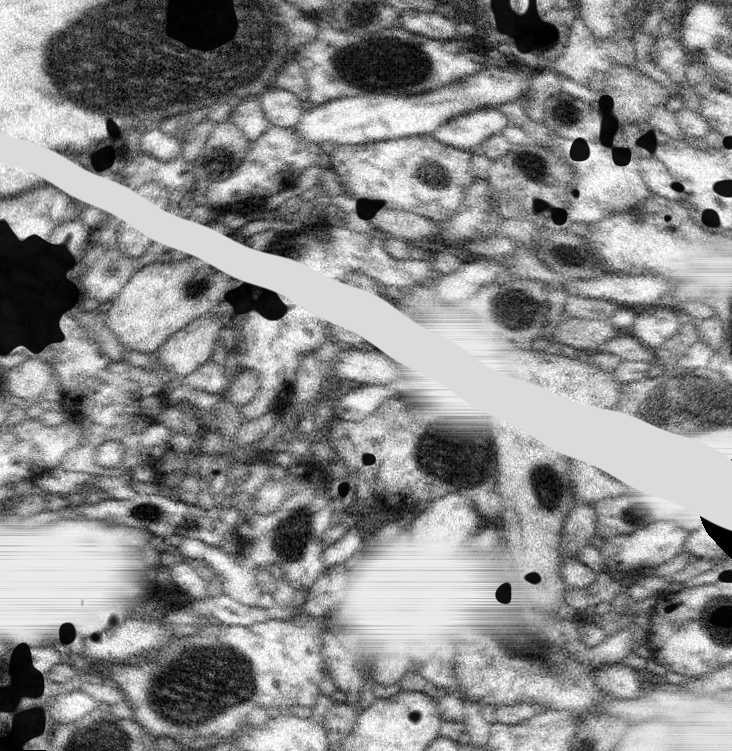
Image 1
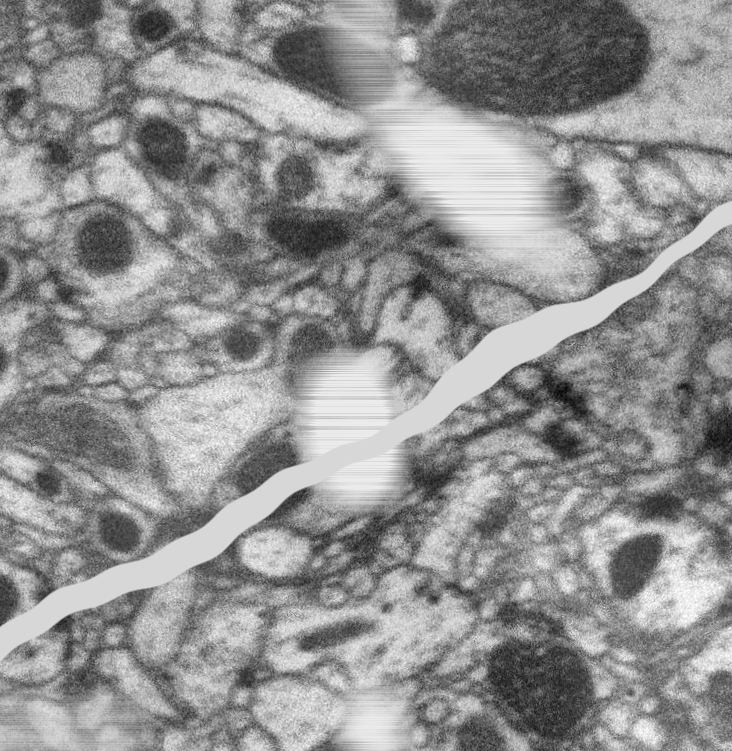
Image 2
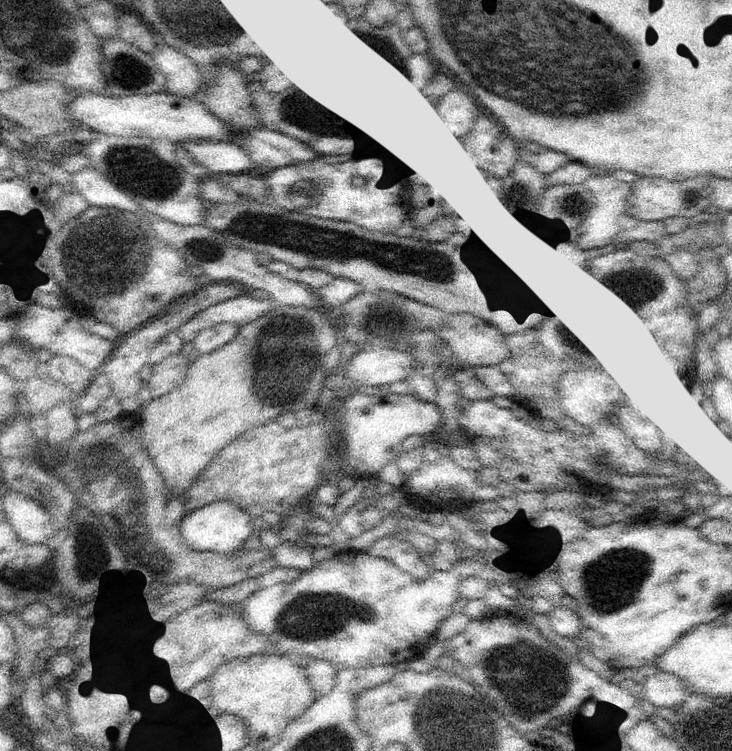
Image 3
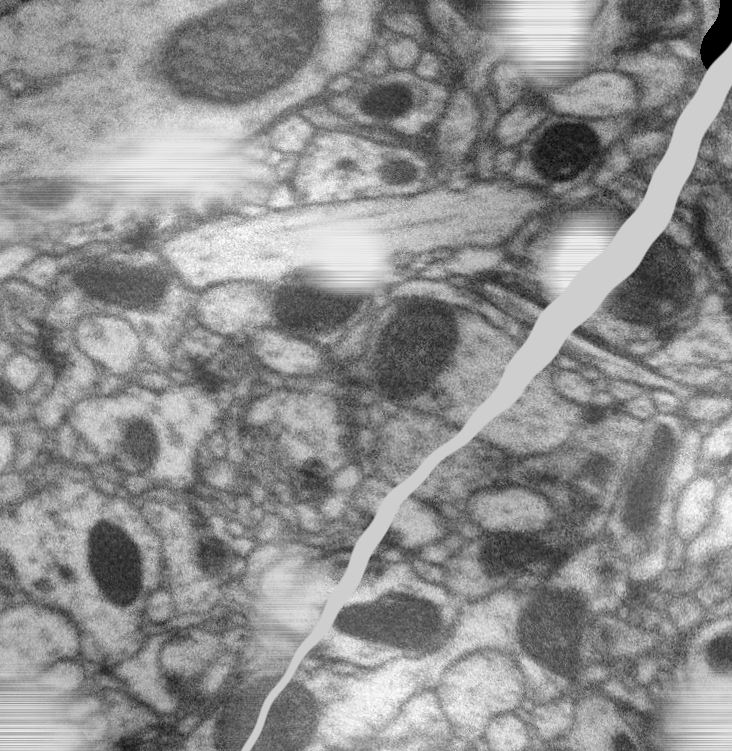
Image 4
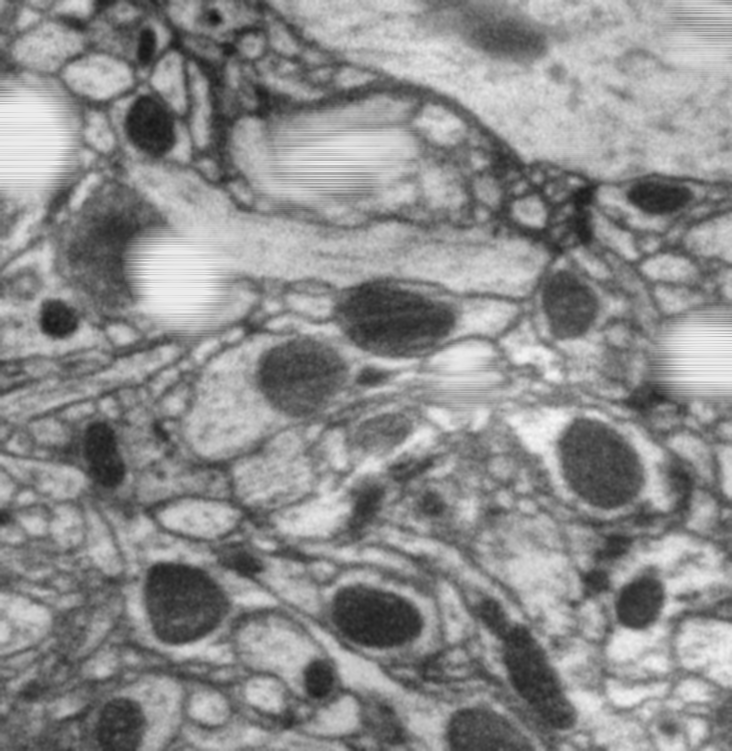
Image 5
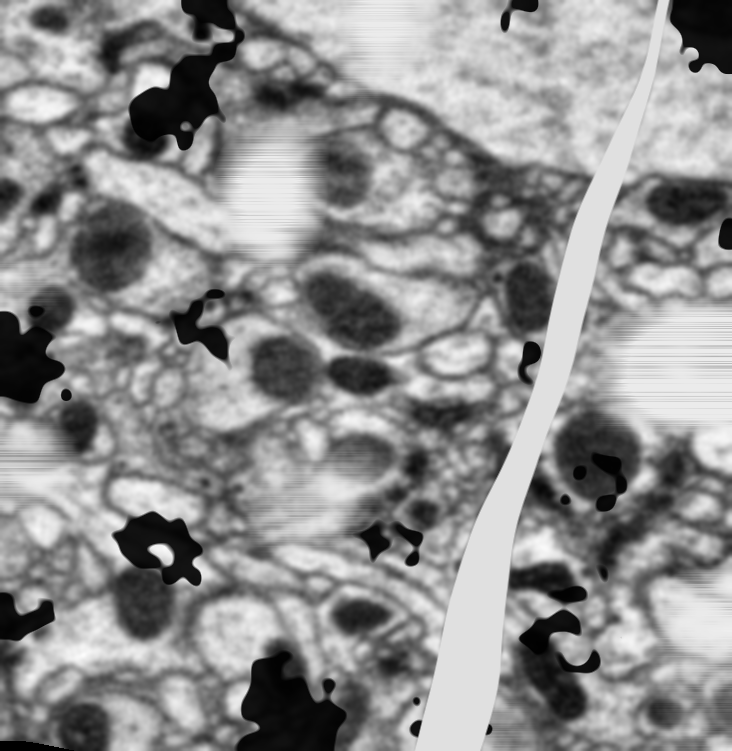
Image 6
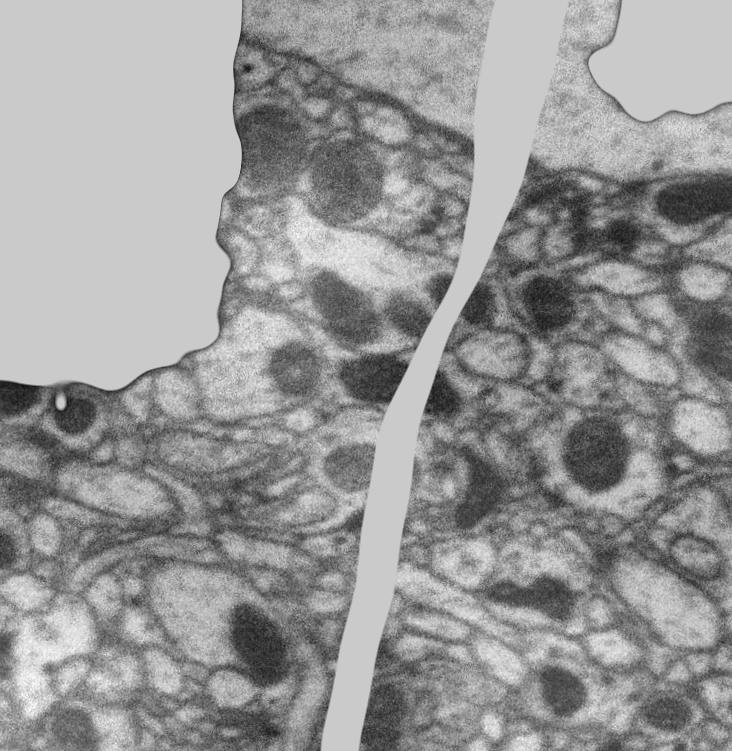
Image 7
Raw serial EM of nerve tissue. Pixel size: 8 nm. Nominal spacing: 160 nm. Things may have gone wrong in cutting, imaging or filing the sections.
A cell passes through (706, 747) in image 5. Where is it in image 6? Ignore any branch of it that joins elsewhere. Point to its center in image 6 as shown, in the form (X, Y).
(719, 749)

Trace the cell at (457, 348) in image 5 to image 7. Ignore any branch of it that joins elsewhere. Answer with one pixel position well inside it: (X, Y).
(490, 354)

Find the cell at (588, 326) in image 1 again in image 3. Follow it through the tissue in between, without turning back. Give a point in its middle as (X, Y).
(169, 373)

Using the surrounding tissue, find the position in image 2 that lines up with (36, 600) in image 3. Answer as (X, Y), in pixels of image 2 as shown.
(55, 551)

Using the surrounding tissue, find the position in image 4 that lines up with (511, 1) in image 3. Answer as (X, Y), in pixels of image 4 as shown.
(236, 19)

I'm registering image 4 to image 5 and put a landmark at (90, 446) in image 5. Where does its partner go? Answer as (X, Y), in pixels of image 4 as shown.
(674, 438)

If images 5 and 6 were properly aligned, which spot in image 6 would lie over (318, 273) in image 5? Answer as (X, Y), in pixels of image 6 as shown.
(291, 257)

